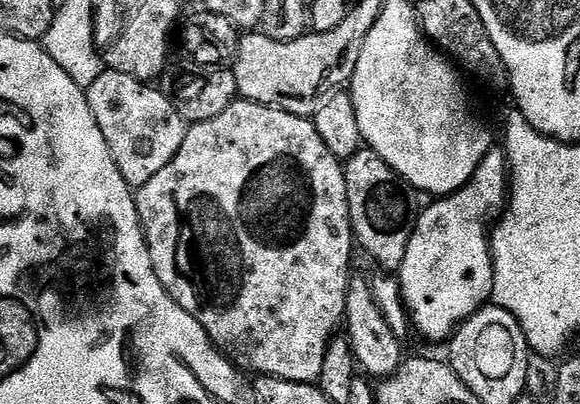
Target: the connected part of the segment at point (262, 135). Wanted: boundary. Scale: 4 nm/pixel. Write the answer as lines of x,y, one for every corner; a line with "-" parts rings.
236,99
228,109
221,111
221,115
217,115
217,119
194,122
187,130
185,143
181,143
181,151
177,151
177,155
173,155
173,159
165,163
165,167
161,167
161,171
157,171
157,175
153,175
149,183
142,185
134,198
157,279
161,279
171,298
185,307
185,311
189,311
189,315
193,315
193,319
197,319
201,327
205,327
209,339
219,352
236,369
248,374
251,372
251,375
289,379
297,383
318,382
321,367
325,364
325,351
331,346
331,338
336,336
338,329
335,328
338,325
340,328
343,321
347,283
353,273
353,234
343,165
333,155
333,151
329,151
329,147
321,143
321,135
317,135
314,120
256,101

